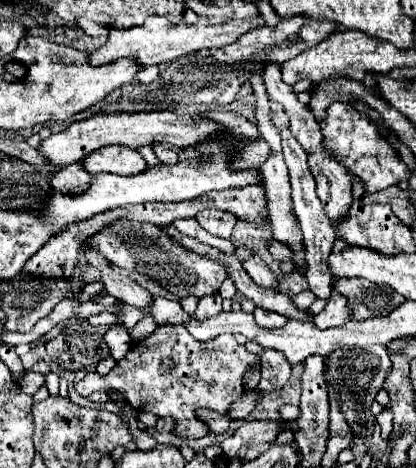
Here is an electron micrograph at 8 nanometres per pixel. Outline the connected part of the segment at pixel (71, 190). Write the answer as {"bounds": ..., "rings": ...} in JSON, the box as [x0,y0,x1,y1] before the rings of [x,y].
{"bounds":[51,161,91,195],"rings":[[[75,161],[75,163],[69,163],[65,169],[61,169],[53,175],[51,187],[55,191],[67,193],[67,195],[77,195],[77,193],[87,191],[89,181],[91,181],[91,175],[83,169],[81,161]]]}

